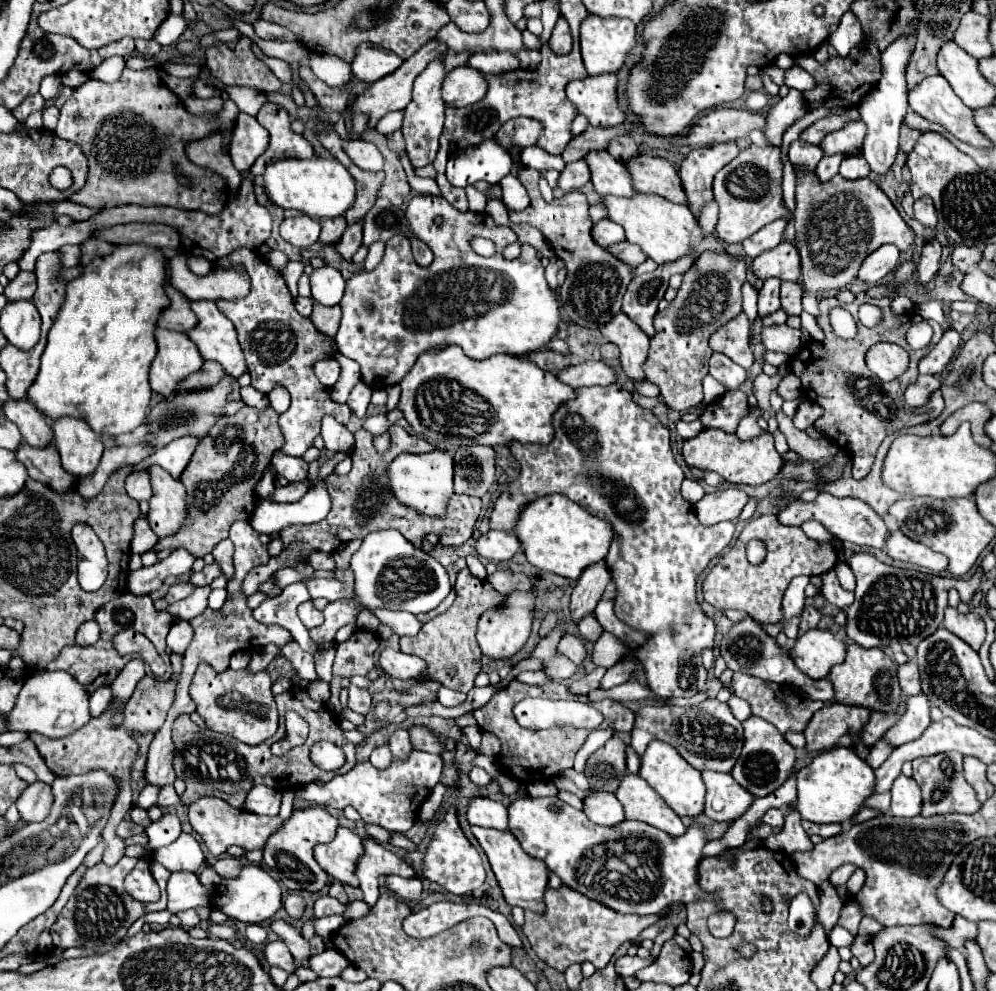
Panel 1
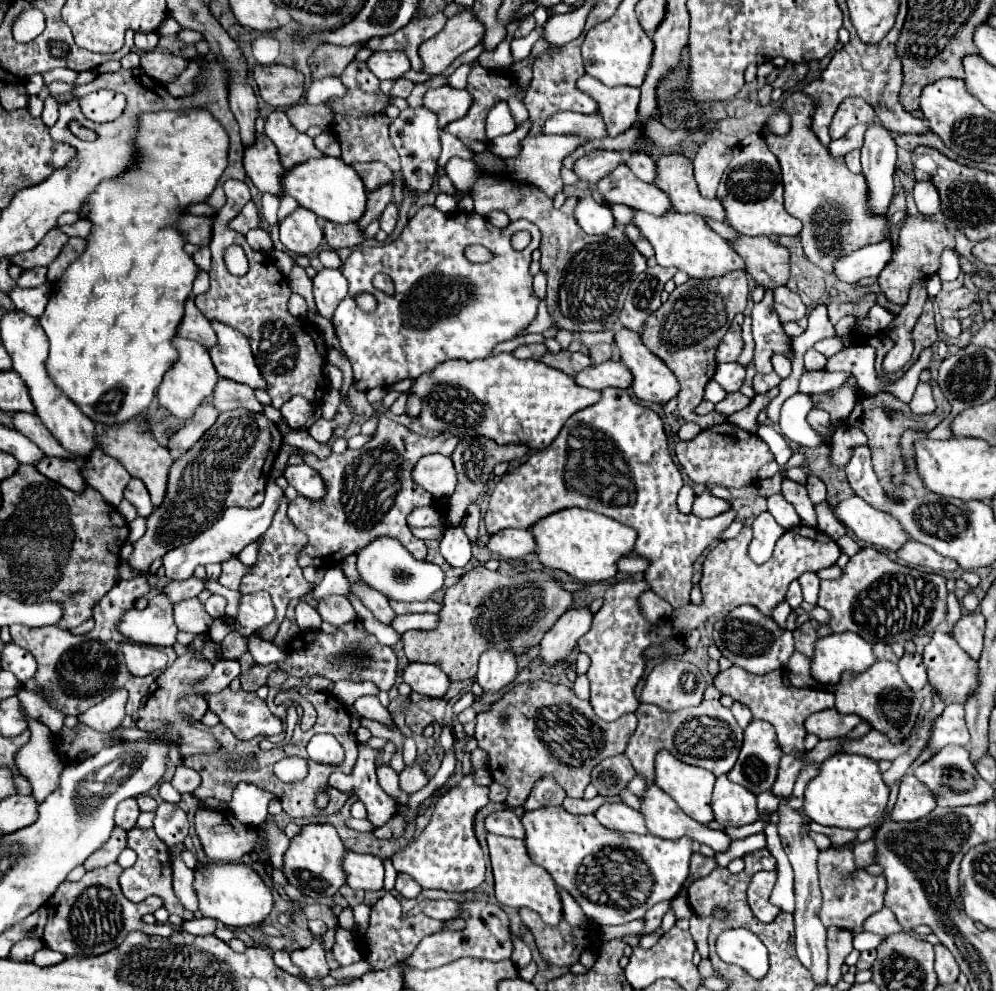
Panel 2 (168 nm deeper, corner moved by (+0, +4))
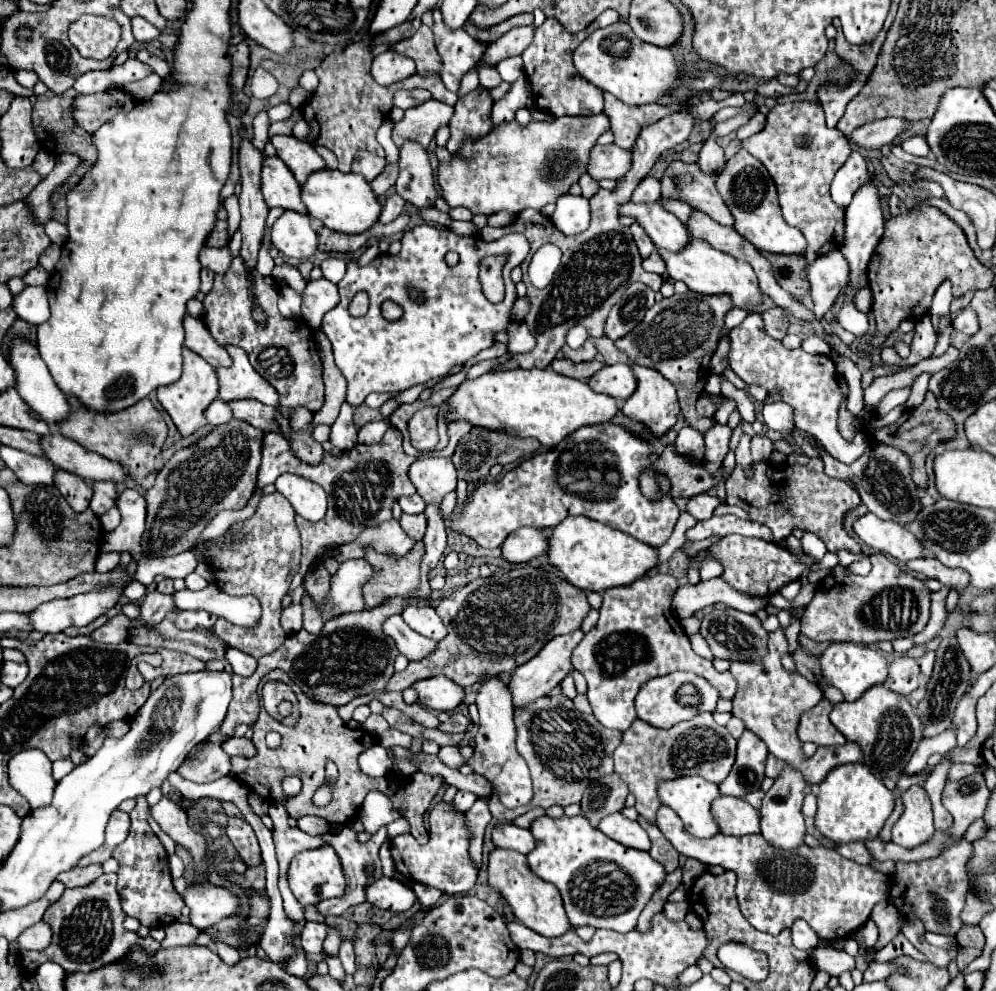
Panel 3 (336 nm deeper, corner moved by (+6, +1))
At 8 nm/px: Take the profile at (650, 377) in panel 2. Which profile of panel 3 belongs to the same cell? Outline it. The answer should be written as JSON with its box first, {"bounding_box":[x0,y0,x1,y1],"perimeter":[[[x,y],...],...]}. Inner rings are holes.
{"bounding_box":[624,361,680,435],"perimeter":[[[630,361],[630,367],[638,379],[636,391],[626,399],[624,415],[642,421],[654,435],[664,435],[678,419],[680,407],[676,387],[664,379],[658,371],[640,367]]]}

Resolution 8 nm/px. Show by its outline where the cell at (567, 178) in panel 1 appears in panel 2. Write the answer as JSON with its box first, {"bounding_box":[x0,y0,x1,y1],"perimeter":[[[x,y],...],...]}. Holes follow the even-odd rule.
{"bounding_box":[574,150,624,182],"perimeter":[[[594,150],[576,162],[574,172],[580,180],[598,182],[600,178],[608,176],[618,164],[622,164],[622,160],[624,154],[618,150]]]}

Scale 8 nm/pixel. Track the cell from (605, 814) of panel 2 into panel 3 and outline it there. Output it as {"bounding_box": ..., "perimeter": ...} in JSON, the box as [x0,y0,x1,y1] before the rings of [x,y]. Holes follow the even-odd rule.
{"bounding_box":[598,813,650,849],"perimeter":[[[614,813],[614,815],[606,815],[600,823],[598,829],[608,835],[610,839],[624,843],[626,847],[634,847],[634,849],[650,849],[650,839],[648,833],[636,823],[626,819],[622,813]]]}

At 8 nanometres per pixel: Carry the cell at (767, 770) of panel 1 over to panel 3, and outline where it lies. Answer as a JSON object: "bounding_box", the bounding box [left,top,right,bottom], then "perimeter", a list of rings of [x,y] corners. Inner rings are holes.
{"bounding_box":[718,731,766,797],"perimeter":[[[744,731],[738,739],[736,763],[724,783],[718,785],[720,791],[736,797],[744,797],[746,793],[758,791],[764,781],[766,757],[766,743],[758,735],[752,735],[752,731]]]}

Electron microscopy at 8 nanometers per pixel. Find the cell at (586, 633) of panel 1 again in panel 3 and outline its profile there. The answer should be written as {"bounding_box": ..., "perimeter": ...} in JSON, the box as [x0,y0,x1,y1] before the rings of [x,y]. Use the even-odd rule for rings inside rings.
{"bounding_box":[572,575,736,731],"perimeter":[[[652,575],[638,579],[628,587],[606,589],[602,595],[600,619],[584,635],[584,639],[572,651],[572,665],[588,681],[588,701],[594,717],[608,729],[626,731],[636,719],[634,697],[640,685],[656,675],[668,675],[672,671],[692,671],[704,677],[712,687],[718,689],[720,697],[732,699],[736,693],[736,681],[726,673],[718,673],[712,661],[692,651],[690,639],[672,615],[668,595],[678,589],[672,575]]]}

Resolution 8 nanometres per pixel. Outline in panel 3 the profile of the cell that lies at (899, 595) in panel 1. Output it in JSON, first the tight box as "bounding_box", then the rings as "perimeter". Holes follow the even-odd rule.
{"bounding_box":[802,553,930,643],"perimeter":[[[874,553],[872,571],[866,577],[848,573],[836,565],[830,573],[832,585],[818,587],[814,599],[802,615],[802,633],[812,641],[854,641],[854,643],[880,643],[898,637],[914,637],[920,633],[930,617],[930,591],[926,583],[902,567],[894,565],[886,555]]]}

